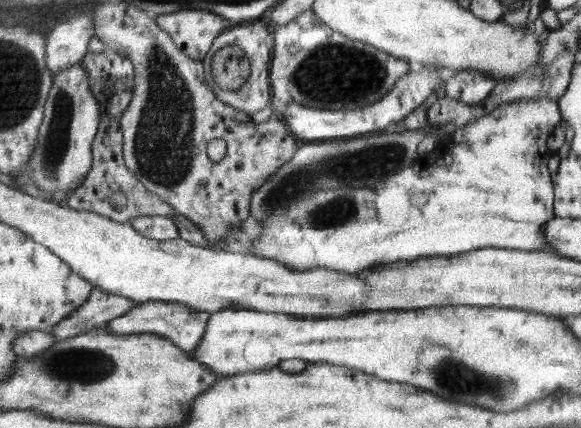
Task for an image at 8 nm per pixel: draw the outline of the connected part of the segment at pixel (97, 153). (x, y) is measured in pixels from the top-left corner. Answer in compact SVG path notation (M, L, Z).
M107 116L102 120L98 135L93 140L93 167L81 185L72 191L65 204L72 209L94 212L120 223L130 223L131 219L144 215L174 217L176 213L170 204L162 201L155 193L149 192L126 167L119 120Z

